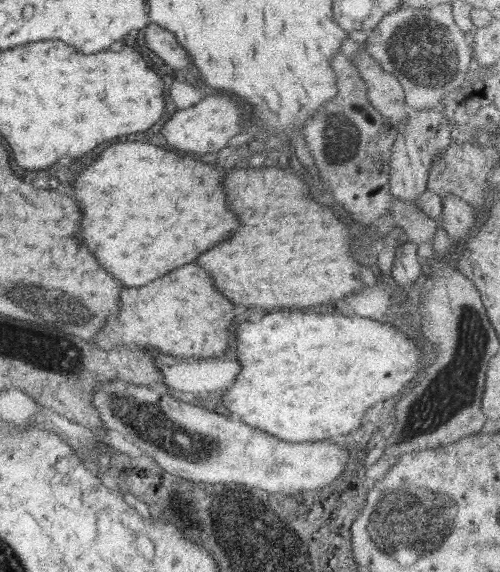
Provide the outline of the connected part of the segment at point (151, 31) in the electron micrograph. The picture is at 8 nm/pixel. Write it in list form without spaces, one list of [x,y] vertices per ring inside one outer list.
[[[150,23],[146,27],[146,44],[152,49],[162,61],[166,61],[168,65],[176,67],[176,69],[184,69],[192,65],[192,59],[188,57],[186,49],[182,49],[182,45],[178,45],[176,37],[172,37],[172,33],[168,33],[166,29]]]

